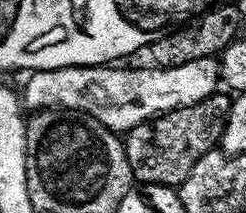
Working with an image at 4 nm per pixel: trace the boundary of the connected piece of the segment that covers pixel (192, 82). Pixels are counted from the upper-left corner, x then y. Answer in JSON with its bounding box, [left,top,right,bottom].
[24,57,220,134]

